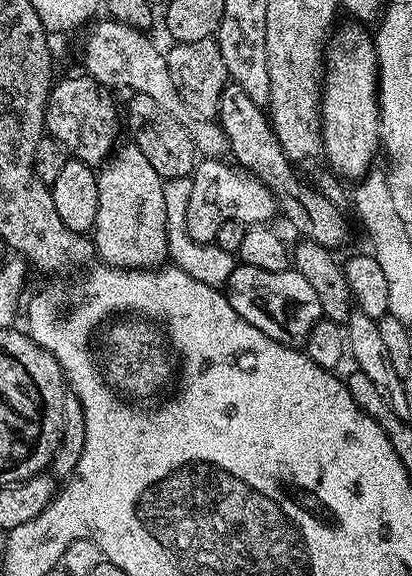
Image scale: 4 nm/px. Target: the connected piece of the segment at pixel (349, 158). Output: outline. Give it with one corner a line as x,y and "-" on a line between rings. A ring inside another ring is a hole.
350,25
354,27
346,27
342,32
335,34
329,40
328,46
324,52
324,78
322,80
322,93
320,96
320,110
322,112
322,150
324,152
325,162
330,162
330,167
338,175
343,175
346,179
357,181
371,170
374,154
380,151
380,132
378,129
378,55
374,52
374,41
371,32
362,25

